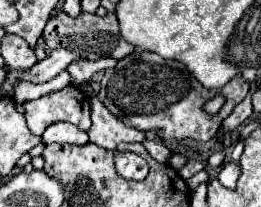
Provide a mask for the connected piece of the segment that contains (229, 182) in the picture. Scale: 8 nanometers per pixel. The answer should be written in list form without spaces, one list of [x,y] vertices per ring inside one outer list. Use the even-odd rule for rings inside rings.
[[[228,161],[226,165],[222,165],[222,169],[220,169],[220,173],[218,173],[218,181],[220,181],[224,187],[234,189],[236,183],[238,183],[238,179],[240,179],[240,175],[242,175],[240,163]]]

